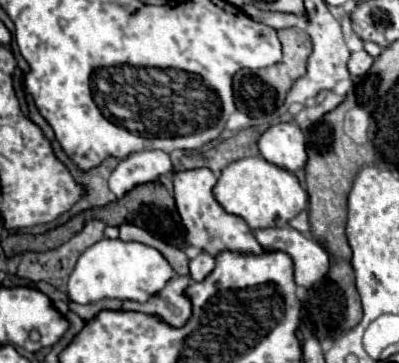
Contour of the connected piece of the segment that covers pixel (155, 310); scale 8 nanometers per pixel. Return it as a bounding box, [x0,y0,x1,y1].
[122,276,192,328]

